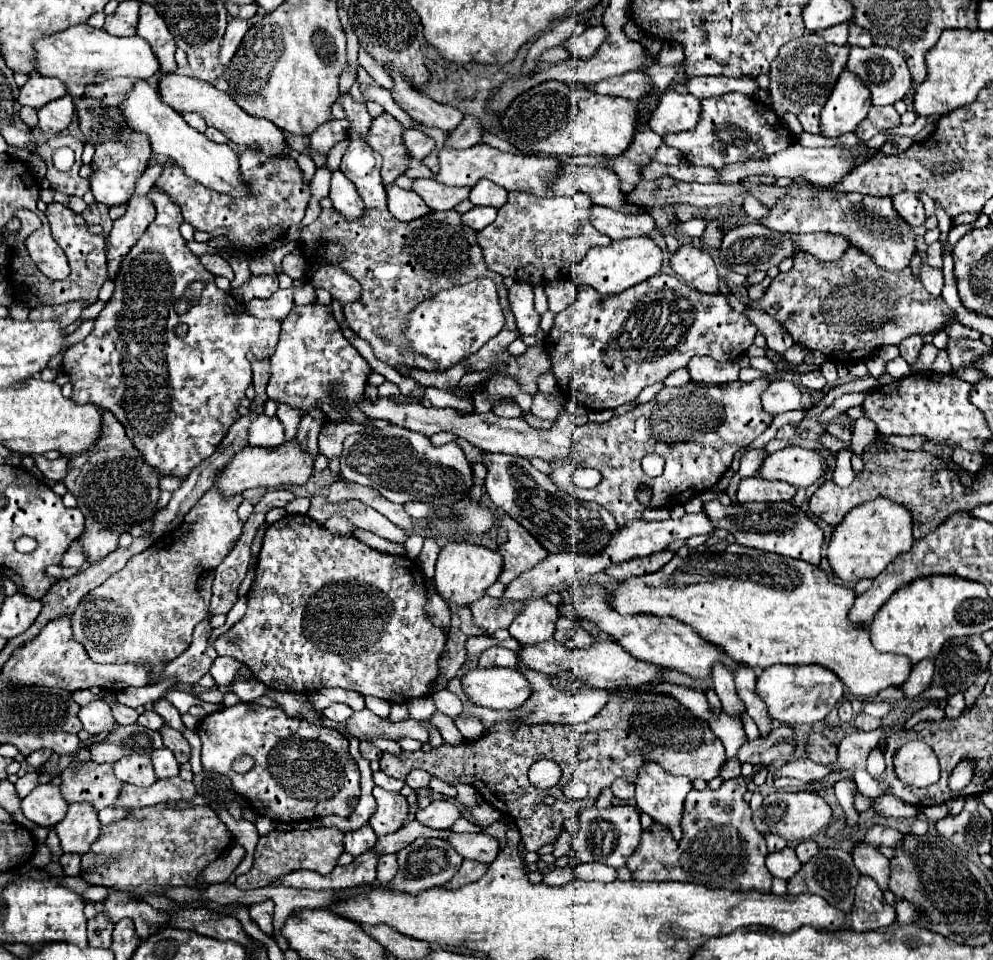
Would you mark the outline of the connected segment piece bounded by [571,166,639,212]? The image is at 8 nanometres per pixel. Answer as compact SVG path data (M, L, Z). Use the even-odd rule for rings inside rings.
M573 166L571 174L579 190L591 194L593 202L599 206L611 206L613 210L639 212L639 206L623 206L623 192L619 192L619 178L607 168Z

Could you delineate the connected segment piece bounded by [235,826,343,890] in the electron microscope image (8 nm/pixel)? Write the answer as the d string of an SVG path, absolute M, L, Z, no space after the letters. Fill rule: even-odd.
M309 828L309 830L291 830L291 832L279 832L273 830L267 836L259 838L259 844L255 848L255 862L253 868L241 876L237 876L235 886L239 890L251 890L267 886L273 878L279 878L293 870L315 870L319 874L327 874L335 868L339 854L343 852L343 832L331 828Z

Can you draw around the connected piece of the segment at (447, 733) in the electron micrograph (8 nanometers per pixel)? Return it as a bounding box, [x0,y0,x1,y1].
[433,712,465,746]

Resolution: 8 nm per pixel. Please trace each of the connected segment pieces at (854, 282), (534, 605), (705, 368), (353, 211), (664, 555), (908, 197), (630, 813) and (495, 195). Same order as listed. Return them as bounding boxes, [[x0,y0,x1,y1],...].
[[745,250,955,362],[509,596,557,644],[687,356,739,384],[329,170,363,218],[603,550,675,582],[893,194,925,226],[571,804,643,868],[469,178,507,208]]

